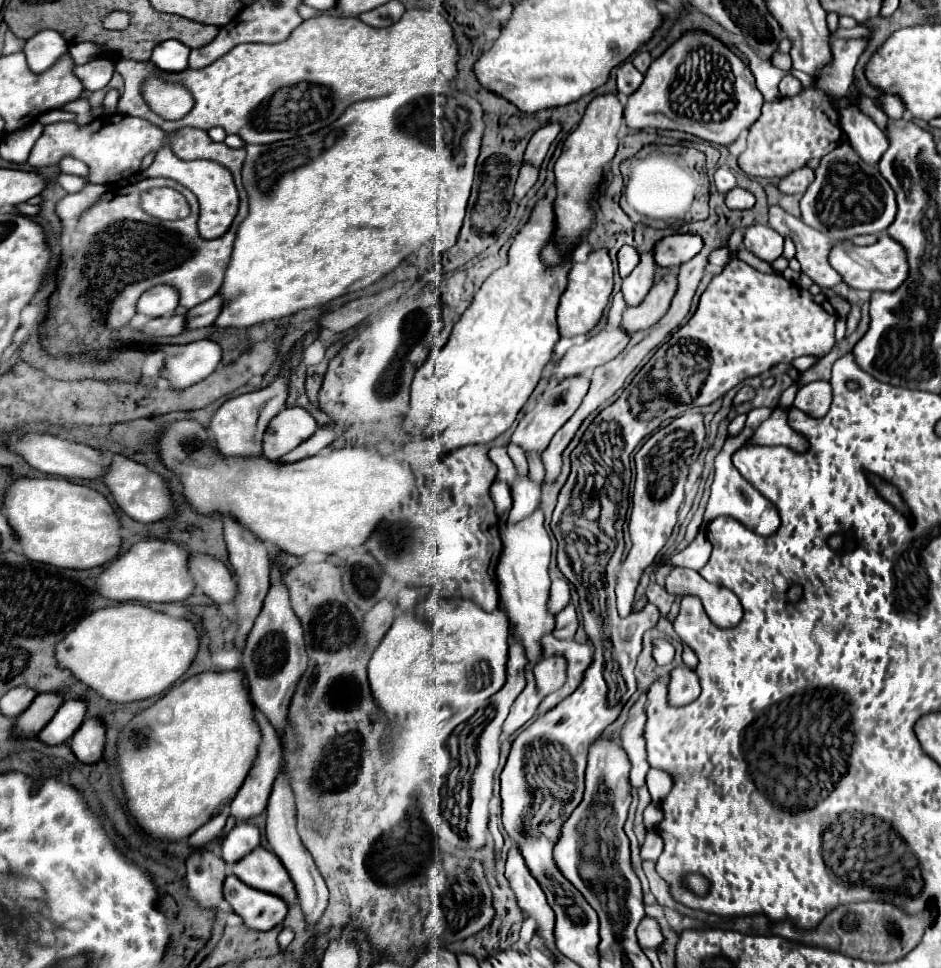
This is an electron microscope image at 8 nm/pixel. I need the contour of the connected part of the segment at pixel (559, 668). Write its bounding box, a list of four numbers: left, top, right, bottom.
[534,657,566,697]

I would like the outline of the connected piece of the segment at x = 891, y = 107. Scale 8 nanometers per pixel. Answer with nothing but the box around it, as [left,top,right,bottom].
[878,97,904,119]

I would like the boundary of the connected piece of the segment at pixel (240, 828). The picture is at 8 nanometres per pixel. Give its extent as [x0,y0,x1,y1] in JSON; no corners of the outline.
[222,823,260,863]

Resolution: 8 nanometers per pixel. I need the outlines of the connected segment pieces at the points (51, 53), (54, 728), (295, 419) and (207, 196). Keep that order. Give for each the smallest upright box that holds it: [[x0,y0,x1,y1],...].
[[24,29,68,73],[38,699,88,745],[264,407,316,461],[142,147,238,239]]

